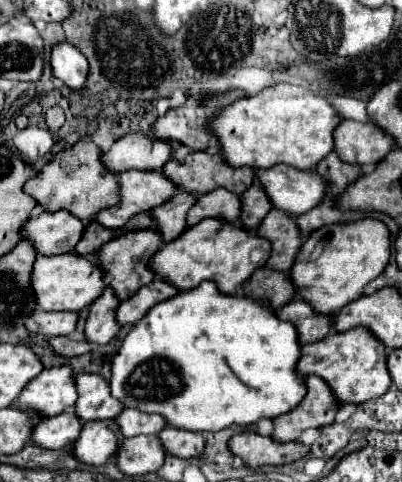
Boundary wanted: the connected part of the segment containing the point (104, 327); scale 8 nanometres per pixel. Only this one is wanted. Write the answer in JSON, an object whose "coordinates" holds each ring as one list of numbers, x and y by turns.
{"coordinates":[[108,285,102,297,98,297,98,301,94,301,94,305,90,307,90,317,86,321,86,339,90,343,104,345,118,335,120,325,118,325,118,319,114,317,118,305,120,301,114,289,110,289]]}

